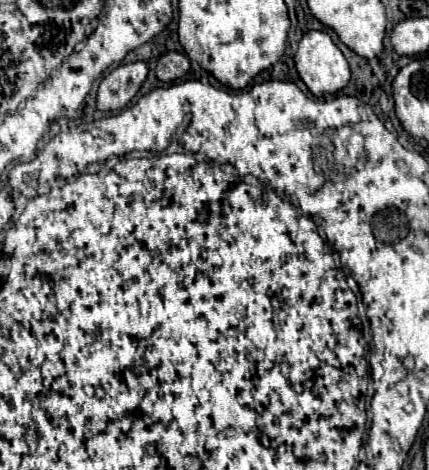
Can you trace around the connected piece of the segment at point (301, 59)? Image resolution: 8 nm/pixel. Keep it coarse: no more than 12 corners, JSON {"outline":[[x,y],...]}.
{"outline":[[325,31],[299,41],[295,67],[315,97],[341,91],[347,59]]}

